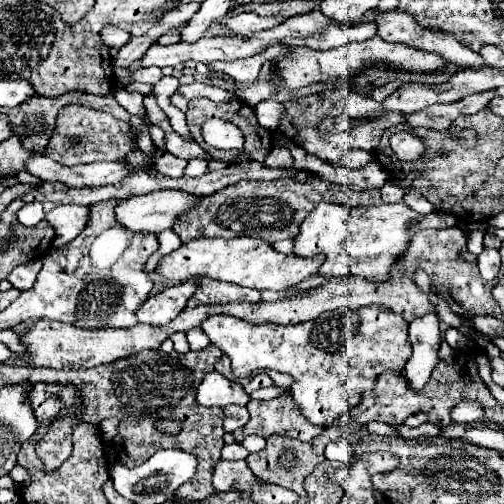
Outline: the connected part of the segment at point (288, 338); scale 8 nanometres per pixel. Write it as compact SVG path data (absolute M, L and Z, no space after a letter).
M365 306L359 310L337 310L321 314L315 320L295 324L295 326L277 326L277 324L265 324L265 326L251 326L243 320L237 320L233 316L211 316L201 326L203 332L209 336L209 340L221 348L223 354L231 360L231 372L235 378L249 378L253 370L265 370L273 368L279 372L287 372L295 378L291 386L291 398L299 406L301 414L317 426L331 426L341 414L349 412L353 406L357 406L357 400L361 398L361 392L371 388L373 380L373 366L375 366L375 378L387 370L403 370L405 360L409 358L409 338L407 338L407 322L391 312L385 306Z

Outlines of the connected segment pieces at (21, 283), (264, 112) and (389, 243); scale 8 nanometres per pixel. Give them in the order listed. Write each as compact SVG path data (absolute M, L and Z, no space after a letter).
M31 260L31 262L27 262L27 264L21 264L21 266L17 266L17 268L9 274L7 280L13 284L13 288L25 292L25 290L29 290L29 288L35 284L37 274L41 272L41 266L43 266L41 260Z
M265 100L265 102L259 102L253 106L255 118L261 122L263 128L269 128L269 130L277 128L277 120L281 120L283 112L285 112L283 104L275 102L275 100Z
M321 202L313 212L299 224L299 232L293 238L293 254L295 256L317 256L325 254L325 262L319 268L321 276L359 276L371 282L383 282L389 276L391 264L395 262L395 256L401 254L411 236L417 230L409 230L407 224L411 218L423 218L419 224L421 228L449 228L443 224L445 212L431 212L427 216L421 216L413 212L405 202L397 204L381 204L373 208L347 208L341 204L327 204Z

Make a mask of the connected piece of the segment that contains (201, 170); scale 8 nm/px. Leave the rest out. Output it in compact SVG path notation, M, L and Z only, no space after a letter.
M193 158L191 160L188 160L187 168L185 168L184 174L190 177L198 177L206 173L207 170L207 161Z

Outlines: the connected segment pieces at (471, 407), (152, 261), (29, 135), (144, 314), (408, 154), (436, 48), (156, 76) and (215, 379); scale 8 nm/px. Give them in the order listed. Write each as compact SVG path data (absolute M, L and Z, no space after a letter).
M461 402L453 408L451 420L455 422L473 422L483 416L483 406L477 402Z
M169 228L169 230L165 230L163 234L159 234L157 238L159 238L159 248L149 256L149 260L147 260L147 262L145 262L145 266L143 266L143 272L147 272L147 274L151 274L151 272L155 270L157 262L159 262L165 254L171 254L171 252L181 244L179 236L177 236L171 228Z
M69 92L69 94L63 94L63 96L57 96L57 98L47 98L47 96L31 96L25 104L17 106L17 108L9 108L5 110L5 114L9 116L9 122L11 122L11 130L15 136L19 136L21 144L25 150L29 152L35 152L35 154L45 154L47 146L49 146L49 140L53 136L53 130L55 130L55 124L57 124L57 116L61 112L63 106L67 104L79 104L79 106L87 106L87 108L93 108L93 110L103 110L107 114L111 114L113 118L117 120L123 120L123 122L129 122L129 114L127 110L123 110L117 100L113 96L93 96L93 94L81 94L81 92Z
M189 280L181 286L165 288L153 296L149 296L143 306L137 310L137 320L141 324L149 326L163 326L169 324L187 304L187 300L193 296L193 282Z
M397 132L397 134L391 136L391 148L393 148L393 152L397 154L397 158L403 160L403 162L413 159L414 150L421 152L419 156L422 155L423 152L425 153L426 147L422 142L423 140L421 140L421 138L413 136L411 132Z
M399 10L383 12L383 14L377 16L375 22L377 22L377 36L383 38L385 42L399 42L399 44L407 44L407 46L413 46L413 48L419 48L419 50L425 50L425 52L439 52L449 62L453 62L457 66L463 66L463 68L479 68L479 66L483 66L481 54L469 52L469 48L465 48L453 36L449 36L449 34L437 30L437 28L423 28L421 24L417 24L417 20L409 12L403 12L403 10L401 12Z
M143 68L141 72L133 74L133 80L135 82L145 82L145 84L153 86L153 84L157 84L161 80L161 76L163 76L163 72L159 68Z
M209 372L197 386L197 402L201 406L227 406L227 404L239 404L245 406L249 402L249 394L243 390L239 382L227 380L219 372Z

